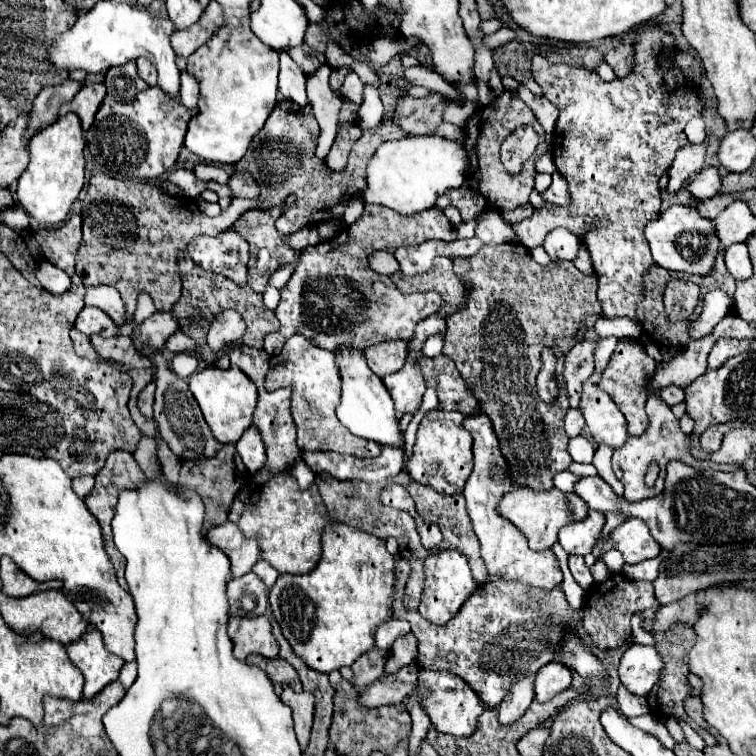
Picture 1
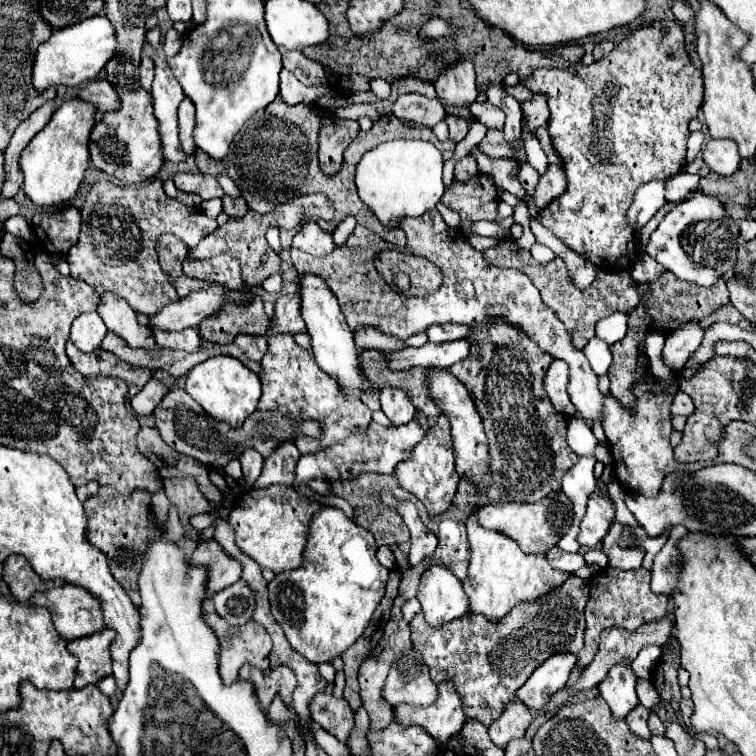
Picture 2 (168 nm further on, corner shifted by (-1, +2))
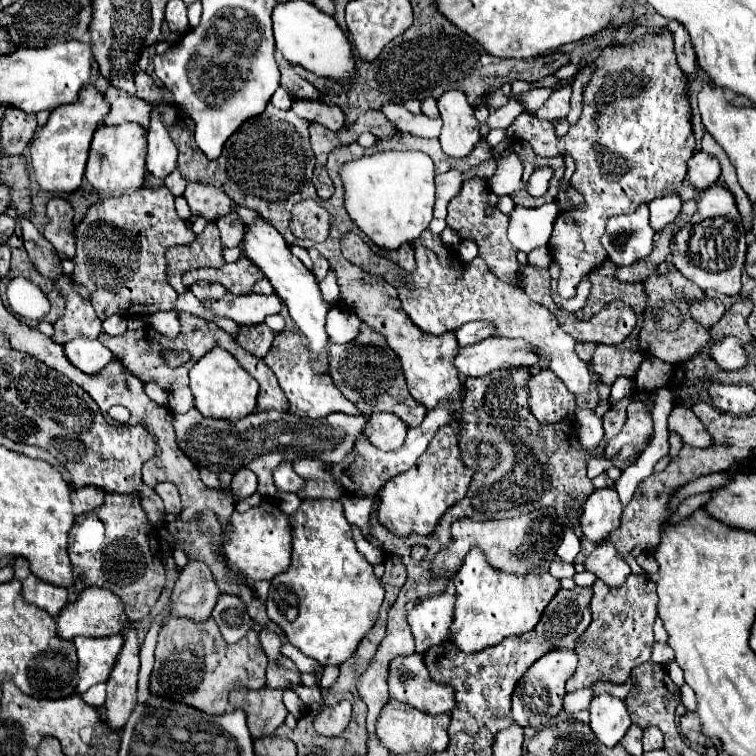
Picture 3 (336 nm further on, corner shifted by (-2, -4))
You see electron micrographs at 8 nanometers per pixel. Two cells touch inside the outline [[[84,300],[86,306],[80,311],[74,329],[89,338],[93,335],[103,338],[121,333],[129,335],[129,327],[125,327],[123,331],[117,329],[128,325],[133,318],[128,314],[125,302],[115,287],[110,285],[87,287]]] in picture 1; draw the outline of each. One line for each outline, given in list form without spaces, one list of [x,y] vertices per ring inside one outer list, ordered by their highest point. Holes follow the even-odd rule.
[[[110,285],[87,287],[84,300],[86,306],[98,307],[106,313],[116,327],[123,327],[133,321],[132,316],[127,312],[123,298],[115,287]]]
[[[93,306],[83,307],[75,321],[74,329],[77,329],[77,331],[89,338],[93,335],[103,338],[114,337],[113,335],[121,335],[121,333],[129,335],[129,327],[119,331],[106,313]]]

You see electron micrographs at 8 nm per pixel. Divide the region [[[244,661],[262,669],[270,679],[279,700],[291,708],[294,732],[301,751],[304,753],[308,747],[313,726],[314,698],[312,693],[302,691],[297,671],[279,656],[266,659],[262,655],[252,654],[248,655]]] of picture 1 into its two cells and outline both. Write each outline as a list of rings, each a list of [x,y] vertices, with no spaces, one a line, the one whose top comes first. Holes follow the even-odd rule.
[[[252,654],[248,655],[244,661],[252,666],[257,666],[267,674],[277,696],[281,694],[284,686],[291,686],[291,689],[296,693],[302,691],[302,684],[297,671],[285,659],[281,659],[279,656],[274,659],[266,659],[262,655]]]
[[[284,686],[279,700],[291,708],[296,733],[301,751],[304,753],[308,747],[313,726],[314,698],[312,693],[300,691],[296,693],[291,686]]]

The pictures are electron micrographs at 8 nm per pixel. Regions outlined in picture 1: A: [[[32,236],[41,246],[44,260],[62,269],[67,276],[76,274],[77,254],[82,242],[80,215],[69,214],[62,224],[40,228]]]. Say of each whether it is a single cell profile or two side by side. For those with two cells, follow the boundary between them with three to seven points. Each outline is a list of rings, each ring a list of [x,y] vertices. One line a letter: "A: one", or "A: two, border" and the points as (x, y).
A: one

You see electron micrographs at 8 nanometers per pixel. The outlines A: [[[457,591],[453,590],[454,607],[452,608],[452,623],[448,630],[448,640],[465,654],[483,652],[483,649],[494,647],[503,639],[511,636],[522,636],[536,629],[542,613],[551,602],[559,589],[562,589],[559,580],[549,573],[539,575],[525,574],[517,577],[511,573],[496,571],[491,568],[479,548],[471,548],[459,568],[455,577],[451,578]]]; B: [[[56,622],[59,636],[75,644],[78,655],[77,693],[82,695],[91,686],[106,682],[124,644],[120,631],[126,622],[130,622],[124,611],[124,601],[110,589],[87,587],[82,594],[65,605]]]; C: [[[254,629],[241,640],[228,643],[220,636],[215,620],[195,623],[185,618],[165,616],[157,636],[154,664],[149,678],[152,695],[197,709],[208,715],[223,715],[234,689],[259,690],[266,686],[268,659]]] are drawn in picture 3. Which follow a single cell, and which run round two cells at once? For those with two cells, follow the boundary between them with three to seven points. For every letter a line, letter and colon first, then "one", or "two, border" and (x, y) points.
A: one
B: two, border (119, 634), (107, 636), (77, 635), (72, 640)
C: one

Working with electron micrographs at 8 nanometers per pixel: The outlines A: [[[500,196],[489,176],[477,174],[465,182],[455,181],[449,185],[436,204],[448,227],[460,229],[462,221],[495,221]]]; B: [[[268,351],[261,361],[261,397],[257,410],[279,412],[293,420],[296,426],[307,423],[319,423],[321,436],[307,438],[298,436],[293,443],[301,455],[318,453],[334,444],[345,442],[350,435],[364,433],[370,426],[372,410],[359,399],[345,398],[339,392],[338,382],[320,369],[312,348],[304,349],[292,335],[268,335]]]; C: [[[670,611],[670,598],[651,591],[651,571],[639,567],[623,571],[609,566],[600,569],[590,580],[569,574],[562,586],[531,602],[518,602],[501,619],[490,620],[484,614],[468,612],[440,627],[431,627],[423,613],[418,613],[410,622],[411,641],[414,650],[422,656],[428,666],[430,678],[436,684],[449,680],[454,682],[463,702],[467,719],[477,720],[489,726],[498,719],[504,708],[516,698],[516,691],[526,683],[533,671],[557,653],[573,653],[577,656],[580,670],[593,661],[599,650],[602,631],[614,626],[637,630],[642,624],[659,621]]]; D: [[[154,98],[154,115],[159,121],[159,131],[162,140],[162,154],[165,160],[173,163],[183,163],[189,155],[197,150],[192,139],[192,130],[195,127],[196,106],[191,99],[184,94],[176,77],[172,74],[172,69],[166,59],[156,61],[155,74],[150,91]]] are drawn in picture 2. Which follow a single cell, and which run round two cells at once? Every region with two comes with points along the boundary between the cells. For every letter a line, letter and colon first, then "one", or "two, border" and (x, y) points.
A: two, border (440, 202), (455, 210), (462, 220)
B: one
C: two, border (587, 580), (588, 598), (584, 605), (585, 629), (583, 633), (583, 646), (577, 655)
D: two, border (185, 96), (177, 106), (176, 118), (178, 122), (178, 139), (182, 149), (188, 155)

